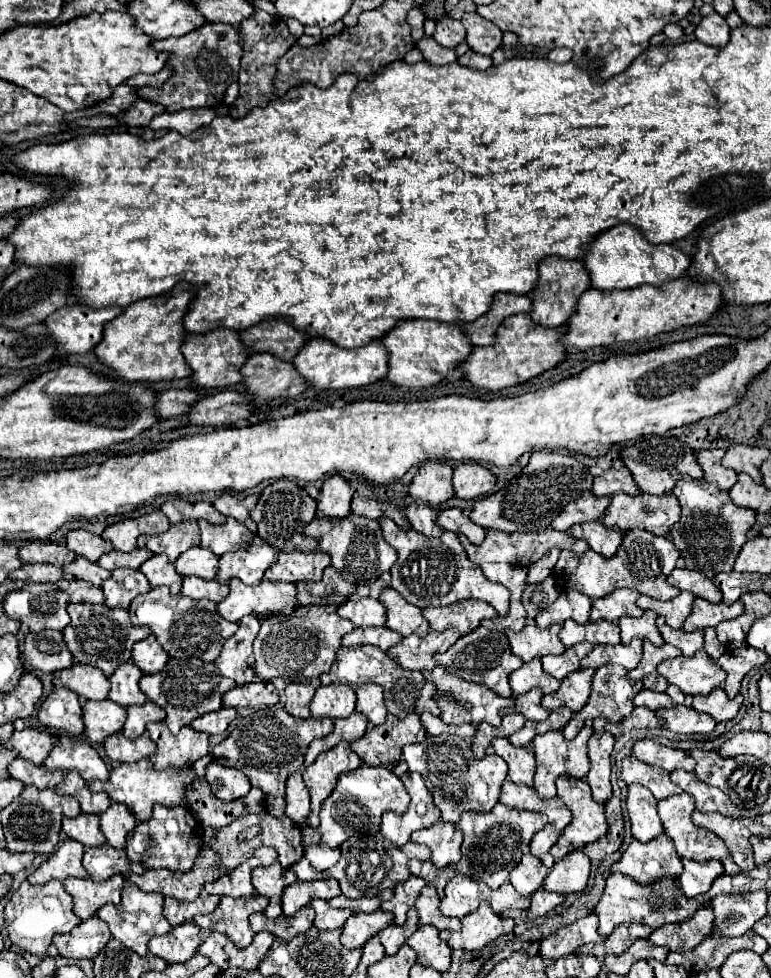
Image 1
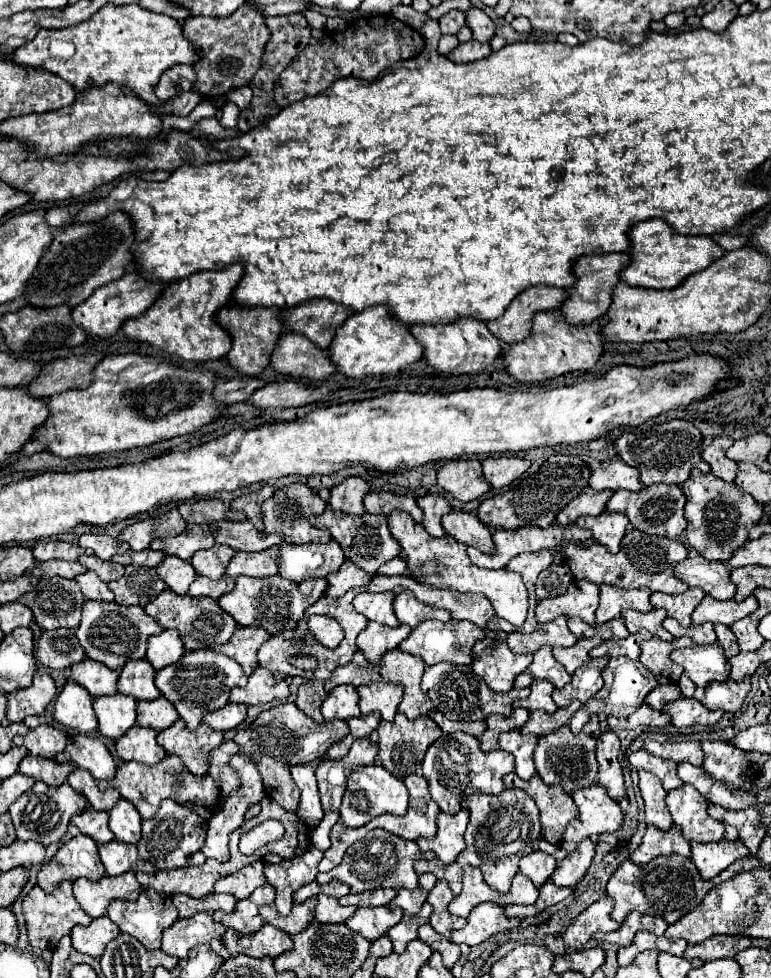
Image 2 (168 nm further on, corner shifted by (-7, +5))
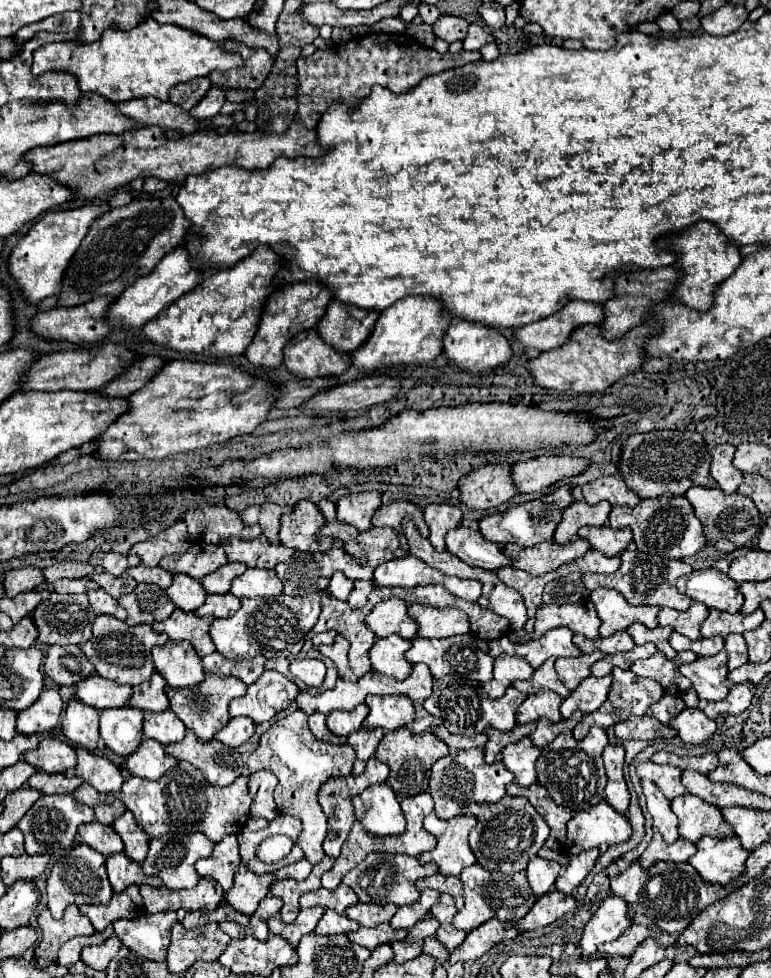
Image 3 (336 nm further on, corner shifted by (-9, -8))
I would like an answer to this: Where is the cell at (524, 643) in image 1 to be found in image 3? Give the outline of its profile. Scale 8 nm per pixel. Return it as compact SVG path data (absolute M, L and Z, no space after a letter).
M566 627L550 629L546 635L542 635L540 639L532 639L526 645L518 645L518 643L514 645L506 641L506 637L500 637L496 641L490 641L488 647L490 647L492 657L498 657L500 653L518 655L526 659L534 669L540 667L548 657L578 657L580 655L576 645L572 643L572 631Z

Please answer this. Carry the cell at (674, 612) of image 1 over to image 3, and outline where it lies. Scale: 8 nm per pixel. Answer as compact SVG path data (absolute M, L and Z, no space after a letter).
M692 603L688 611L674 611L670 607L660 609L658 613L658 623L660 625L670 625L674 631L694 639L700 639L700 623L706 619L708 607L702 603Z

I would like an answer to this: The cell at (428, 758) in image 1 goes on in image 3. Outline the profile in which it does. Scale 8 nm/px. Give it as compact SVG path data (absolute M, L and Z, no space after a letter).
M468 749L450 753L432 765L430 795L434 799L434 811L442 819L460 815L460 803L496 803L506 795L506 785L514 781L514 775L502 761L488 765L484 761L484 749Z

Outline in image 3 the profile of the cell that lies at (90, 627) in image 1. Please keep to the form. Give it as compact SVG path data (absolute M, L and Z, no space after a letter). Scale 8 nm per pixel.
M98 615L92 625L92 637L82 645L82 651L86 657L90 657L90 663L94 665L96 673L100 677L106 677L110 681L118 681L118 685L140 685L142 681L150 679L154 671L150 649L154 645L166 643L166 633L154 633L150 625L126 625L124 621L112 617L112 615Z

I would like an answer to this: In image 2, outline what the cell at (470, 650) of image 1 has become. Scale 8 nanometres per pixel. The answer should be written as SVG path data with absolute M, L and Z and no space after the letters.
M486 632L486 638L476 644L472 670L494 690L512 690L514 678L532 664L532 654L514 654L506 644L506 632Z

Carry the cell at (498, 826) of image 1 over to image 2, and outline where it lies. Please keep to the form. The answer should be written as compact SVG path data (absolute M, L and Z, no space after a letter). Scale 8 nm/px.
M520 788L502 790L498 796L470 794L462 800L462 806L470 812L466 828L466 850L458 856L460 864L476 864L484 880L496 892L508 892L512 876L518 872L518 860L534 850L534 842L540 838L540 816L536 802Z

